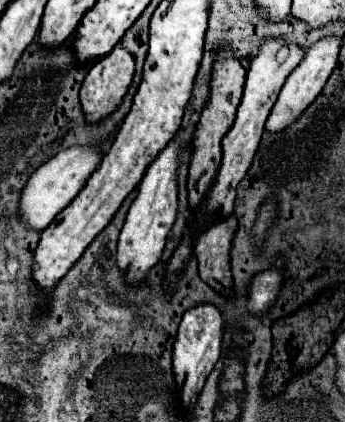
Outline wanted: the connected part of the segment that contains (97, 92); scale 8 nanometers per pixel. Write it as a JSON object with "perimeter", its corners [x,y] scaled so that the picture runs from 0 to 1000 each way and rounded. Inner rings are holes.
{"perimeter":[[[333,109],[322,128],[299,133],[287,147],[264,156],[235,204],[235,251],[241,251],[241,265],[252,270],[252,289],[287,294],[339,261],[339,251],[351,246],[357,227],[368,223],[386,194],[386,171],[391,171],[391,137],[351,109]]]}

